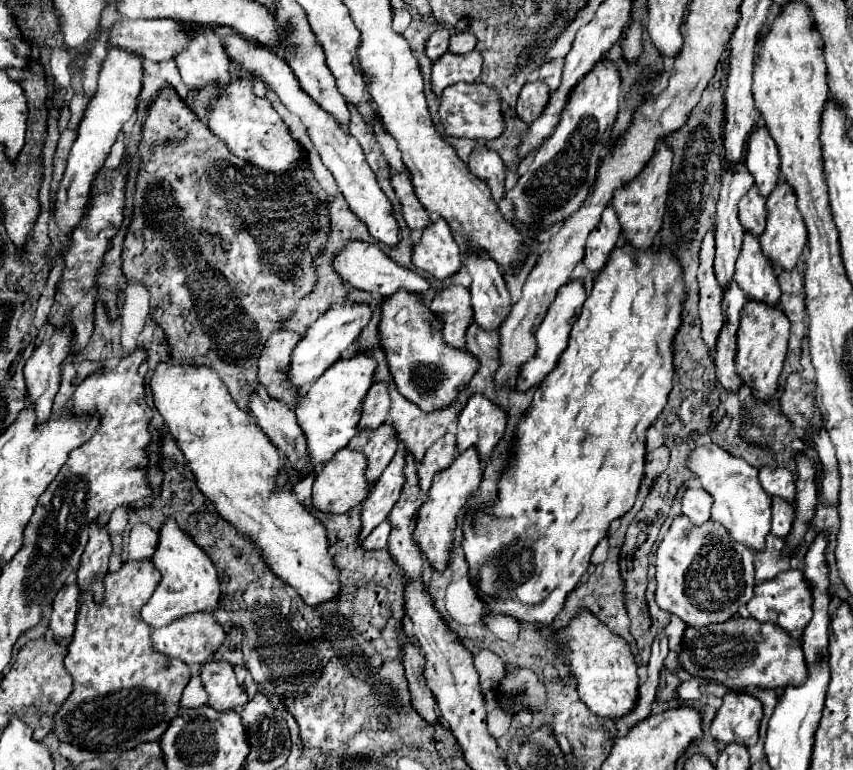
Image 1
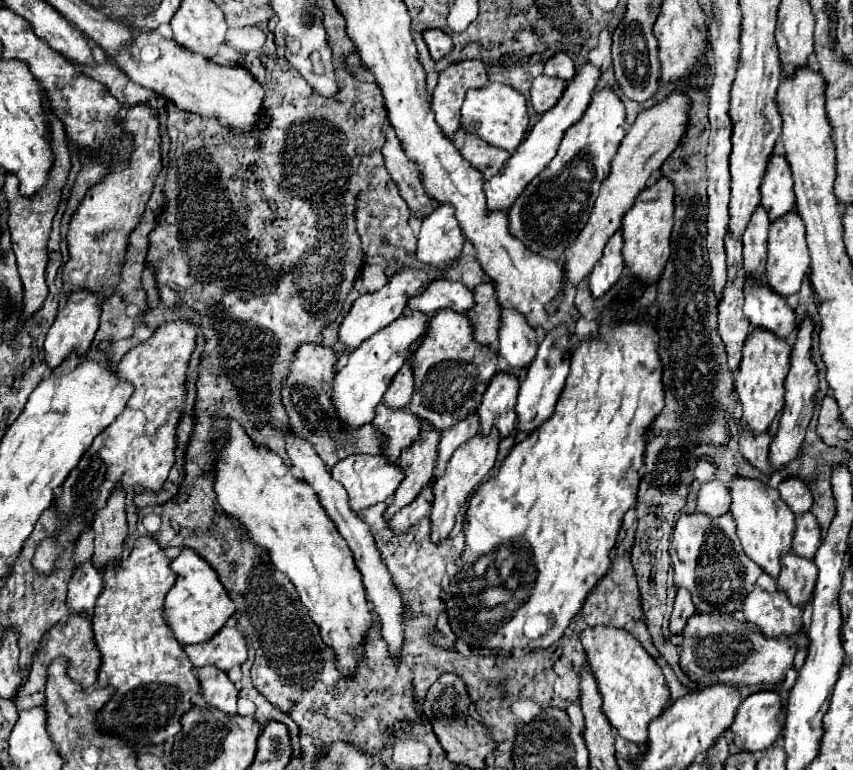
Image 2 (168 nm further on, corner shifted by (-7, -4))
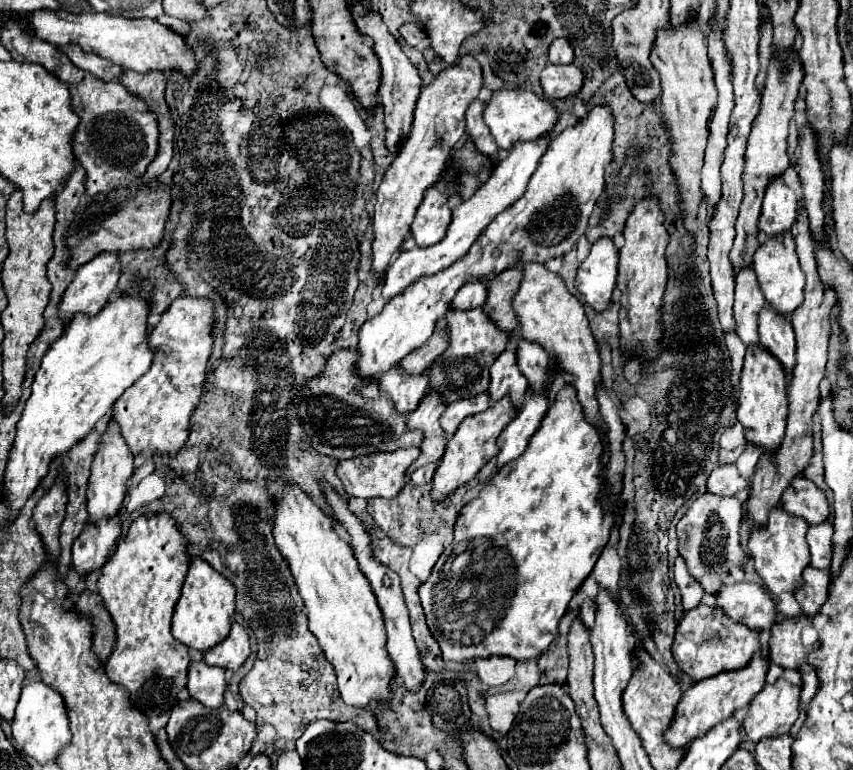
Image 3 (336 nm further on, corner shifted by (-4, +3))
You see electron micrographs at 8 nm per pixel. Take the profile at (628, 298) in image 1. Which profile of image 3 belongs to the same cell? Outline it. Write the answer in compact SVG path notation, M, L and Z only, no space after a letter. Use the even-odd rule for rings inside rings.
M545 380L539 392L531 390L529 400L517 410L517 416L503 430L499 438L501 452L497 456L497 466L503 466L507 462L509 464L491 476L477 498L465 504L461 516L463 522L455 524L455 538L447 564L437 562L429 580L419 588L427 626L439 642L445 660L467 662L475 658L489 658L495 654L527 660L543 654L557 634L559 620L565 614L569 600L579 590L583 580L591 574L599 554L609 542L611 528L615 526L615 514L611 510L605 510L603 502L599 500L609 492L609 488L611 494L619 494L619 490L623 488L625 424L621 422L619 406L609 396L603 382L599 382L597 402L599 412L607 424L605 444L599 428L585 420L583 408L577 400L577 390L569 384L563 384L561 392L557 392L555 400L551 402L551 384L553 382ZM605 450L609 450L609 462L601 464L601 456ZM459 556L469 556L469 566L461 568ZM467 568L471 576L463 574Z

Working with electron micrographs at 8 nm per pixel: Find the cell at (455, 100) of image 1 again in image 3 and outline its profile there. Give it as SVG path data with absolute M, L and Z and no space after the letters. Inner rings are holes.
M523 88L495 90L483 110L483 120L501 150L509 150L517 140L537 140L541 134L551 132L557 122L557 116L557 110L547 100Z

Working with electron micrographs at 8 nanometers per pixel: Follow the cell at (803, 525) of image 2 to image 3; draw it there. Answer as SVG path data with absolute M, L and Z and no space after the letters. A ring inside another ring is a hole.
M827 522L813 524L807 530L811 564L815 568L827 568L829 566L829 538L831 538L831 534L833 534L833 526Z

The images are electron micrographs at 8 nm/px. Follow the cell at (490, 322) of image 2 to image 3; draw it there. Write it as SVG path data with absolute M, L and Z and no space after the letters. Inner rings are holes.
M515 265L487 282L487 302L483 306L483 312L499 330L505 332L517 328L517 318L513 318L511 310L511 298L513 290L517 290L517 280L521 280L521 270Z

